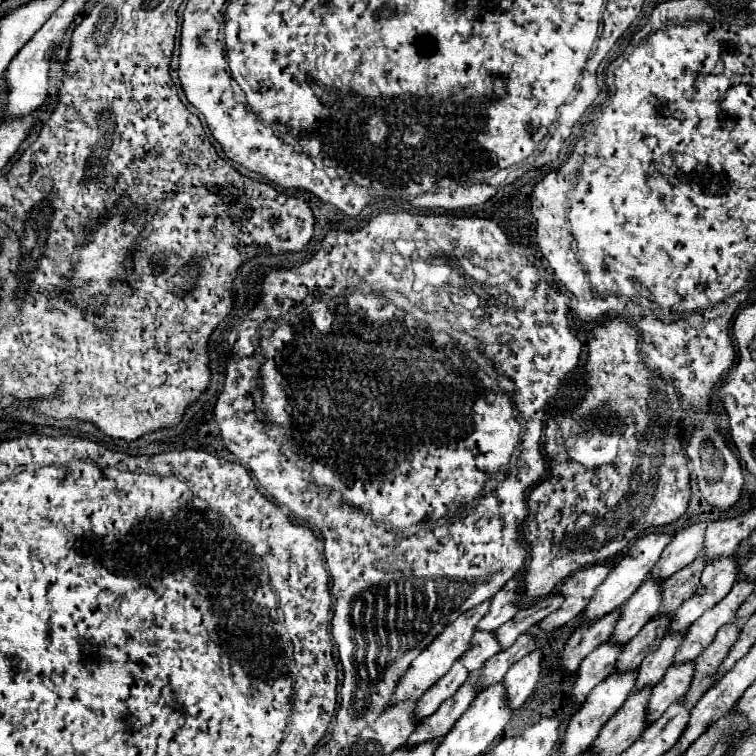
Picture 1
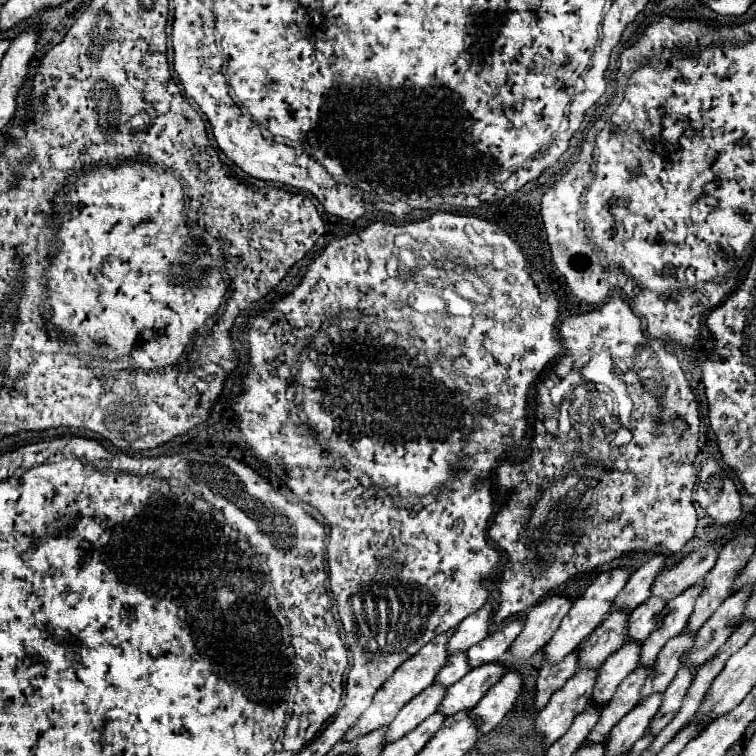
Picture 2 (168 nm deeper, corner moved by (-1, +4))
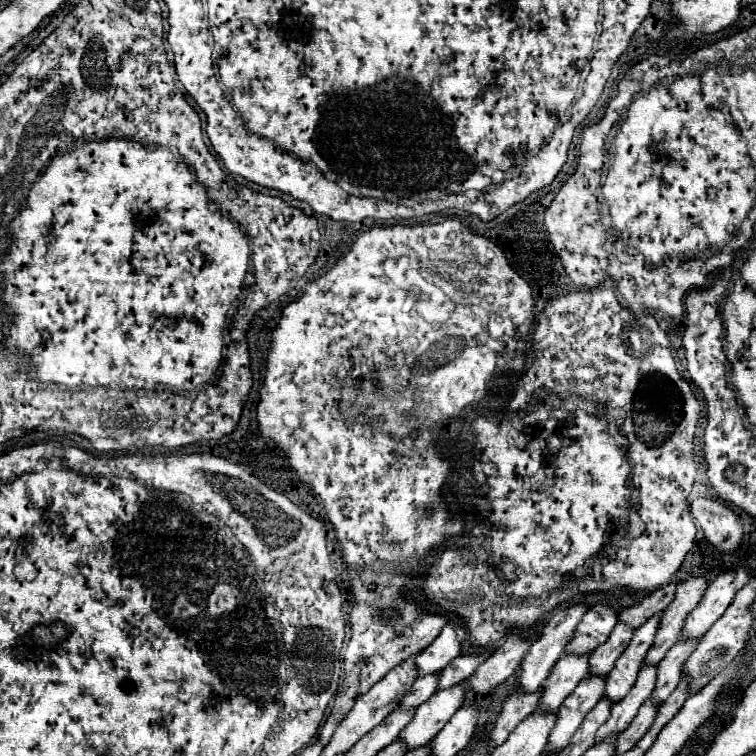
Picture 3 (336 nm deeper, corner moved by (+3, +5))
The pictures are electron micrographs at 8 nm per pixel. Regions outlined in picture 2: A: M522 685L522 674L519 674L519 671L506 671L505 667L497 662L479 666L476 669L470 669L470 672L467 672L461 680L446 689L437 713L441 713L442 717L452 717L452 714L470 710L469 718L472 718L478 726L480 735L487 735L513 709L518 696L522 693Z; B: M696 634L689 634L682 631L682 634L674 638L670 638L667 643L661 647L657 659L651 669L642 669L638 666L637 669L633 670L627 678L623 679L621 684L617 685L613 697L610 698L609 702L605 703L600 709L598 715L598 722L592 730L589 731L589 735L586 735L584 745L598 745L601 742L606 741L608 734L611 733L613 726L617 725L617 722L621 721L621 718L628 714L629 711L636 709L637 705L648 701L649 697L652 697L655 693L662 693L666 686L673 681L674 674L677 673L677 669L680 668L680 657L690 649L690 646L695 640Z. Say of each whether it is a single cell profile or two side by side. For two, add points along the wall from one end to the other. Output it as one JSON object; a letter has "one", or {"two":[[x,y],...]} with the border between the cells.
{"A":{"two":[[506,671],[487,691],[469,709]]},"B":{"two":[[653,667],[652,673],[640,687],[636,702],[638,704]]}}

